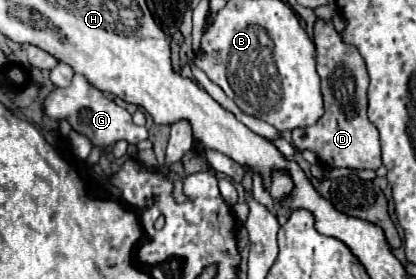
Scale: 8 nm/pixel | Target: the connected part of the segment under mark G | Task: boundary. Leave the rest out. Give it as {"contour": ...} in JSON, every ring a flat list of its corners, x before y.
{"contour":[[74,75,70,87,66,89,54,89,46,99,44,99,44,113,56,121,66,119,72,127,72,131,78,131,80,135,88,137,92,145,96,147,110,147,118,141,128,141,128,143,138,143,148,137,146,127,138,127,132,123,132,115,118,107,112,99,108,99,102,91,92,87,82,75]]}

